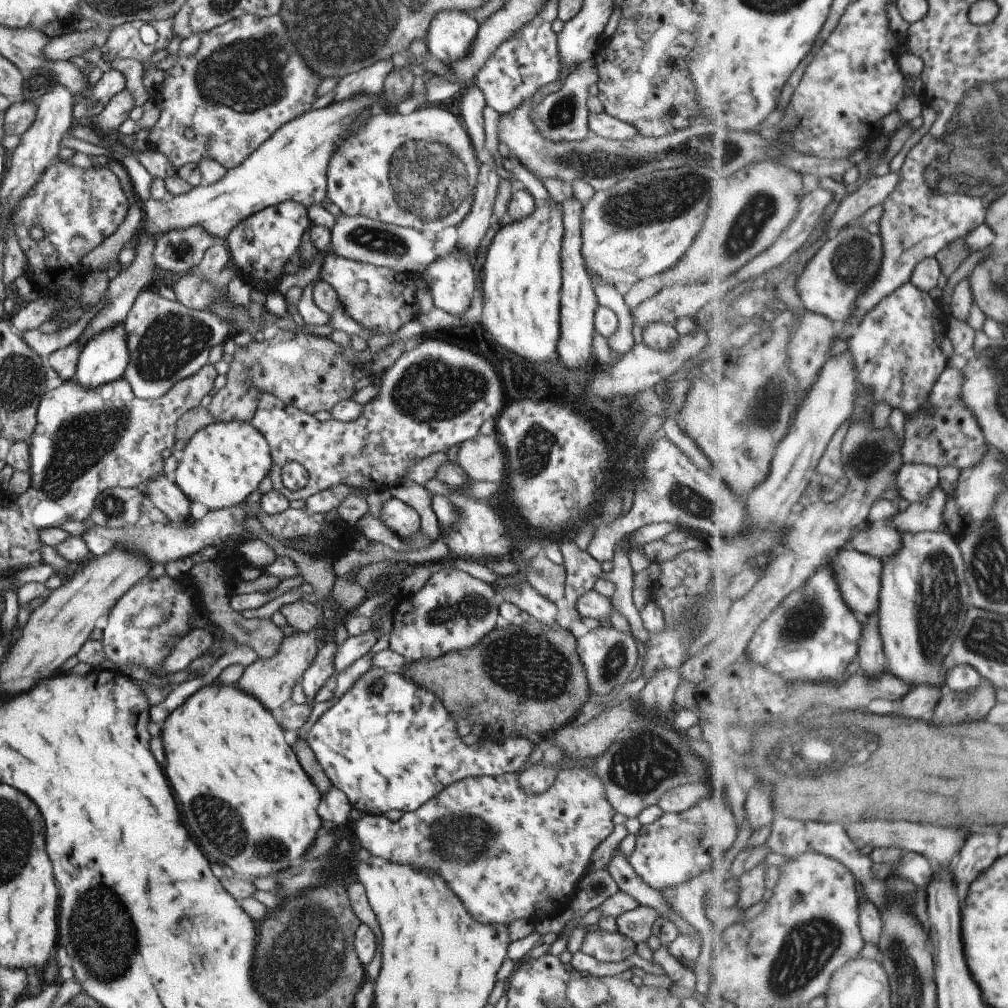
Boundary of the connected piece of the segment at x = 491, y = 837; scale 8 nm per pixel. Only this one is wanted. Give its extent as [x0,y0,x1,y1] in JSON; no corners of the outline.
[354,763,614,926]

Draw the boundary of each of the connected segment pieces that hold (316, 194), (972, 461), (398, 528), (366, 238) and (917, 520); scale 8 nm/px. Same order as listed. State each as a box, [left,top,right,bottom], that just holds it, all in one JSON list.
[[140,90,385,242],[902,366,989,470],[379,497,420,539],[329,214,436,276],[890,486,947,534]]

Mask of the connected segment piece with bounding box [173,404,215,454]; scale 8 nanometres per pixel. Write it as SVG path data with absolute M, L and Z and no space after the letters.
M200 404L186 410L176 422L173 451L180 453L197 430L214 422L215 418L211 416L211 412Z

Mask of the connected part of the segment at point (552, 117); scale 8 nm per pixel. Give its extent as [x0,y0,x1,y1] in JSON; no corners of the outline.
[531,58,597,141]

